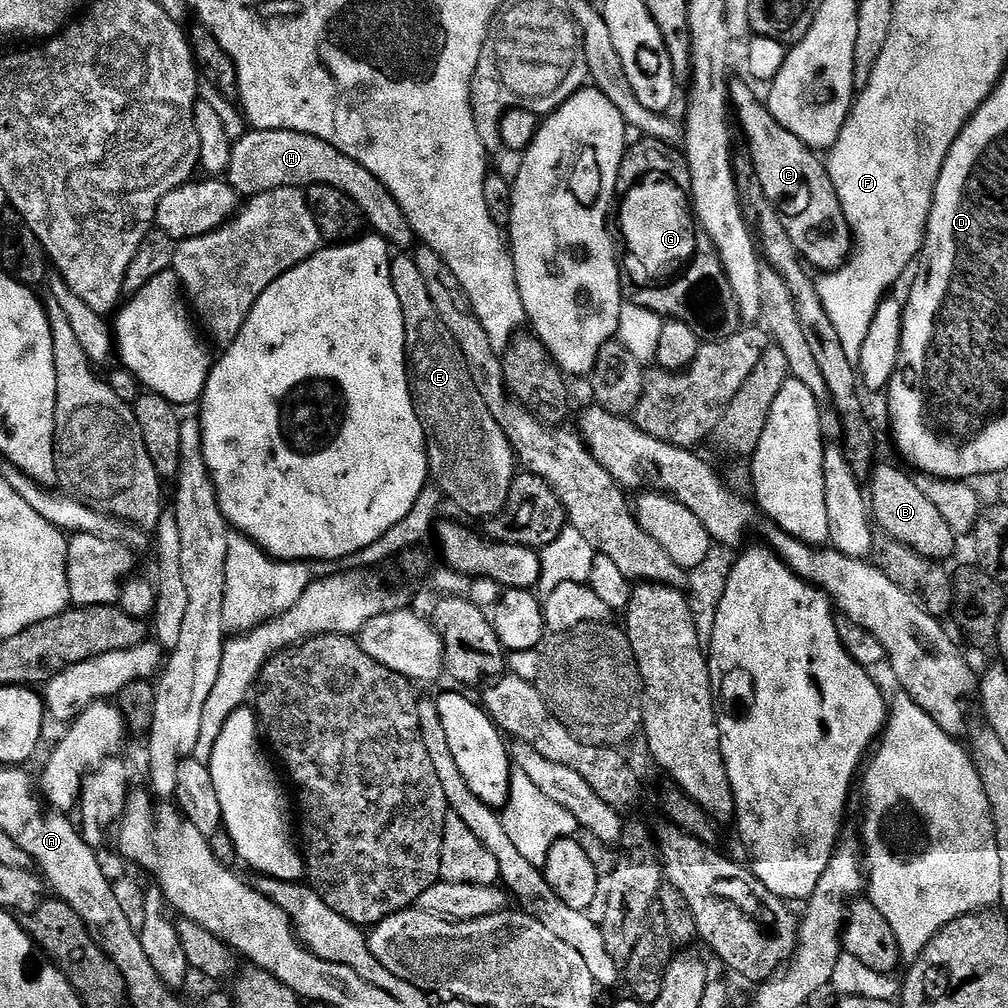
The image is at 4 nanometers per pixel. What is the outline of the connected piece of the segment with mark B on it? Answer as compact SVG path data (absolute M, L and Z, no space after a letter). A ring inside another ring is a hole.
M877 463L872 469L872 475L866 480L866 499L870 505L870 516L875 527L881 533L928 559L939 562L946 561L948 555L956 548L958 537L946 526L942 514L929 502L926 494L918 490L915 479L907 476L900 468L892 464Z

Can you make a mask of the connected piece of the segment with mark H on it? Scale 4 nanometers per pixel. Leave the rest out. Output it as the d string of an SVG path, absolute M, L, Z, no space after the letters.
M255 130L245 131L232 145L230 164L226 182L236 191L237 197L251 198L266 194L270 190L298 188L307 190L313 184L330 186L341 192L360 211L363 223L368 224L373 233L388 243L393 249L408 250L413 247L414 233L402 208L394 202L392 195L354 158L346 158L342 150L334 150L328 142L302 134L294 130Z

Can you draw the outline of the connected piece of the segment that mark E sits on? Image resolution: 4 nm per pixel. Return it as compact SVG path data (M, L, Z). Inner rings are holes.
M408 254L393 255L388 273L394 282L394 294L398 294L398 302L402 306L402 318L406 326L408 389L412 395L414 410L418 414L418 422L424 431L431 479L441 493L448 500L452 499L466 515L481 518L494 516L502 510L512 480L518 474L516 453L512 451L506 434L502 434L502 426L498 426L490 410L486 410L486 402L482 402L474 386L462 350L458 350L458 342L454 342L450 330L442 326L442 318L438 318L438 310L434 310L434 302L430 302L426 281L422 279L415 259Z

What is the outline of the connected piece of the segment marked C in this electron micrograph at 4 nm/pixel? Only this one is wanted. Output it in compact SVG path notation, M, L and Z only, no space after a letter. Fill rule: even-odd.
M733 79L730 84L730 104L734 109L734 120L740 123L744 131L744 140L748 143L748 152L752 155L752 168L756 171L756 180L760 183L760 192L781 212L778 223L786 230L790 242L794 242L796 252L805 265L813 269L820 268L821 273L834 272L841 268L852 250L852 232L848 229L846 218L842 214L842 206L838 202L838 194L828 177L825 161L820 160L815 151L807 148L800 138L794 138L790 130L772 117L767 103L752 93L751 83Z

